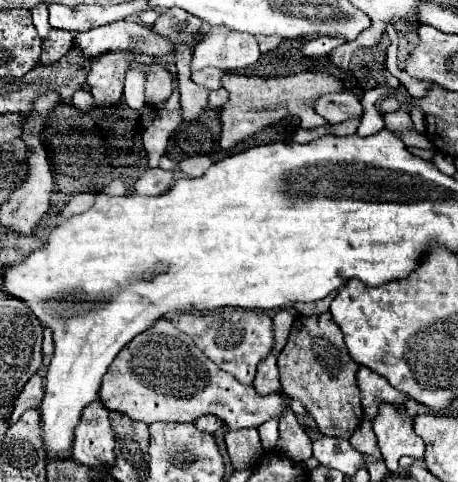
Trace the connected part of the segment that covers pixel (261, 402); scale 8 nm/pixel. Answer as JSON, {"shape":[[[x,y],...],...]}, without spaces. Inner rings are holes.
{"shape":[[[156,320],[118,352],[104,374],[100,400],[106,408],[146,424],[194,422],[204,414],[212,414],[230,430],[258,428],[272,418],[278,420],[286,410],[280,392],[260,396],[252,384],[238,382],[232,374],[220,370],[206,358],[192,338],[176,330],[170,320]]]}

